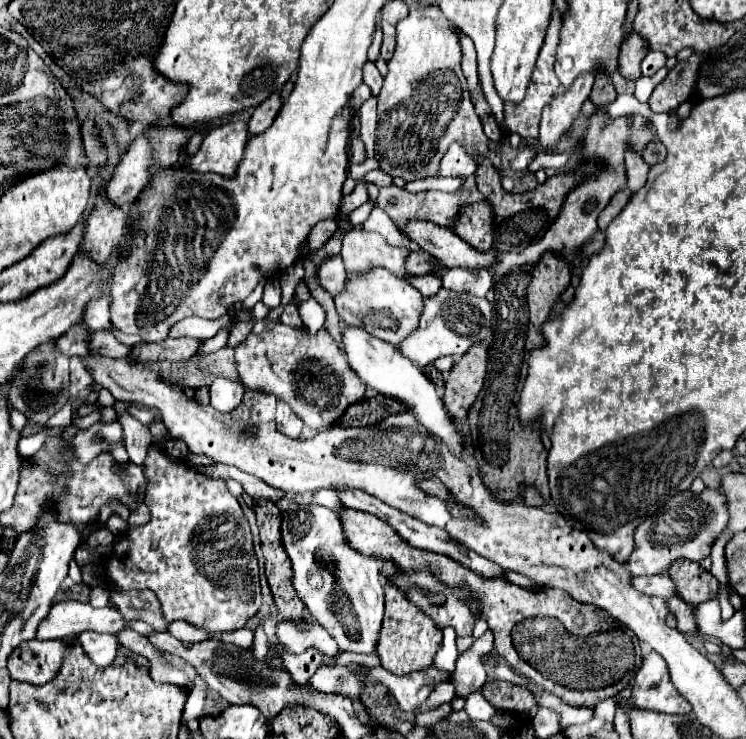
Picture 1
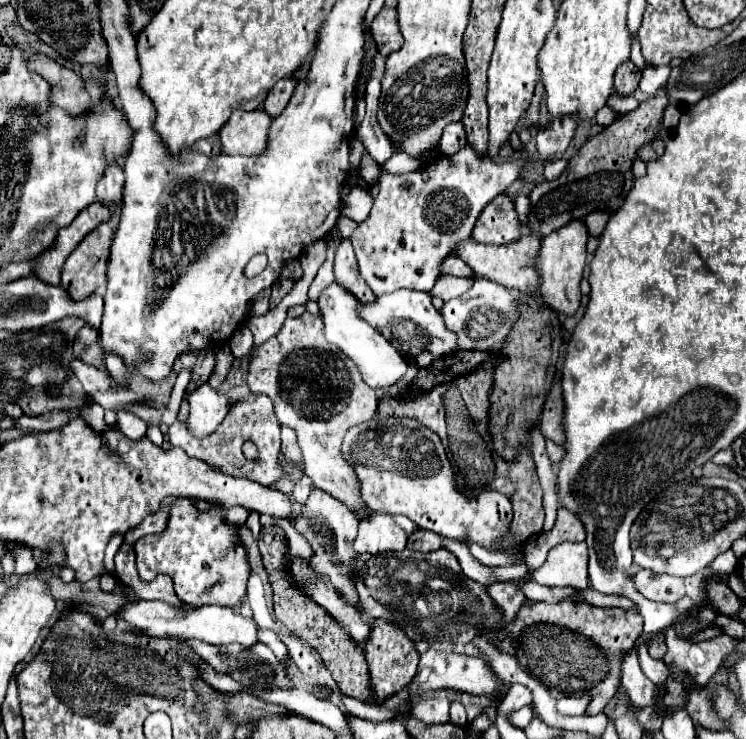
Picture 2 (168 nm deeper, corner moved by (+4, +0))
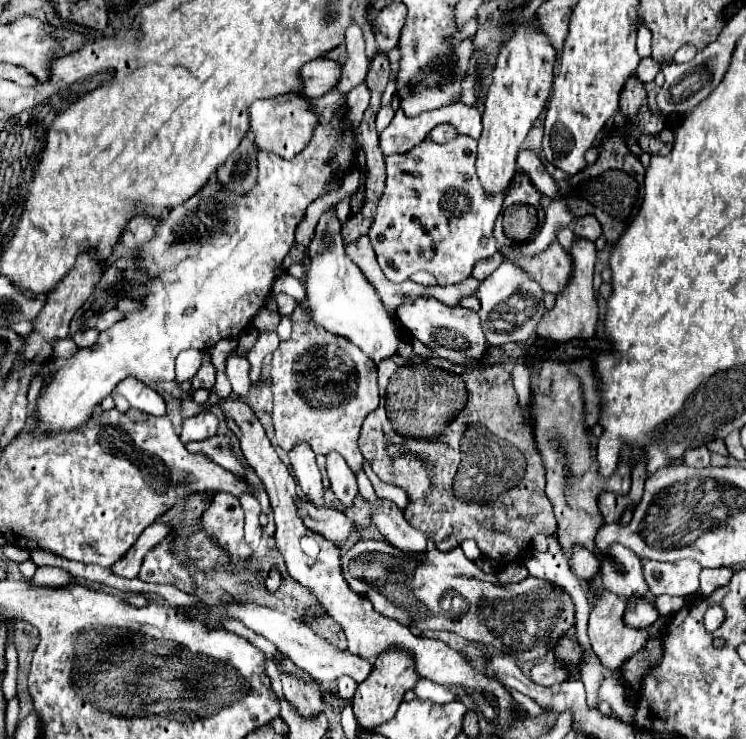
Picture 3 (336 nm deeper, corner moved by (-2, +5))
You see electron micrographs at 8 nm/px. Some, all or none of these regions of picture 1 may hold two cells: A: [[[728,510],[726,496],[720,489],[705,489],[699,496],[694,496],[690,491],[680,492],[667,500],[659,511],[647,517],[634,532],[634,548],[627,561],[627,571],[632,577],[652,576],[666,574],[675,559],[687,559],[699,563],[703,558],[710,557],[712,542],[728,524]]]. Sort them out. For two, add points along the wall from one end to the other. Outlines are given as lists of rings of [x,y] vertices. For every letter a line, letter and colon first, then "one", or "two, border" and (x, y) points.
A: one

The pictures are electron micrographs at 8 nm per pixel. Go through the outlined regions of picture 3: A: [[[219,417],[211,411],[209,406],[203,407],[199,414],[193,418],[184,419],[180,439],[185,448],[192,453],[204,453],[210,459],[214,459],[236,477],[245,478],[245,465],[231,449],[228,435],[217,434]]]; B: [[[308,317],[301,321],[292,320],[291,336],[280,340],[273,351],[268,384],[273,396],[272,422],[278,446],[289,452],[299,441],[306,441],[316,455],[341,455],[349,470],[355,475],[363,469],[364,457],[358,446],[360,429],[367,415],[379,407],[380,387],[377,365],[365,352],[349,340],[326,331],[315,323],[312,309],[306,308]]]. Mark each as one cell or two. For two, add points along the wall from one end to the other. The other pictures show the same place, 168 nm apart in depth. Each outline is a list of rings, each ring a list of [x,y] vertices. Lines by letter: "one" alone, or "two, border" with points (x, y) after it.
A: two, border (216, 434), (203, 439), (188, 441), (185, 444)
B: one

